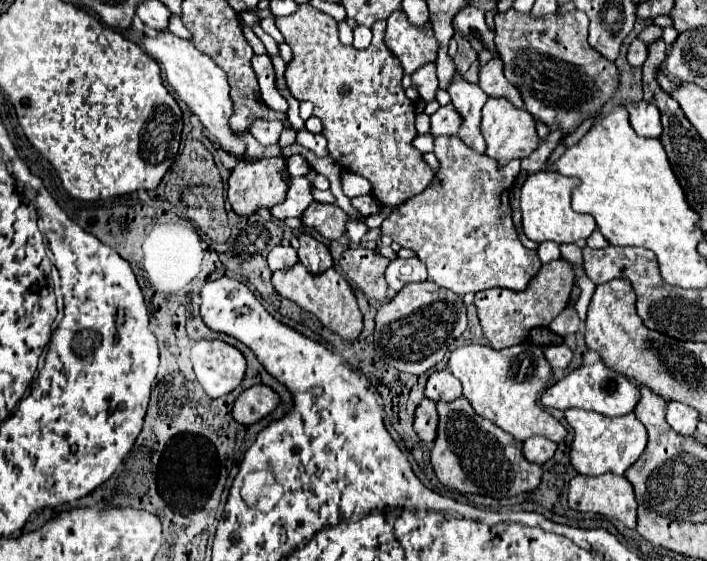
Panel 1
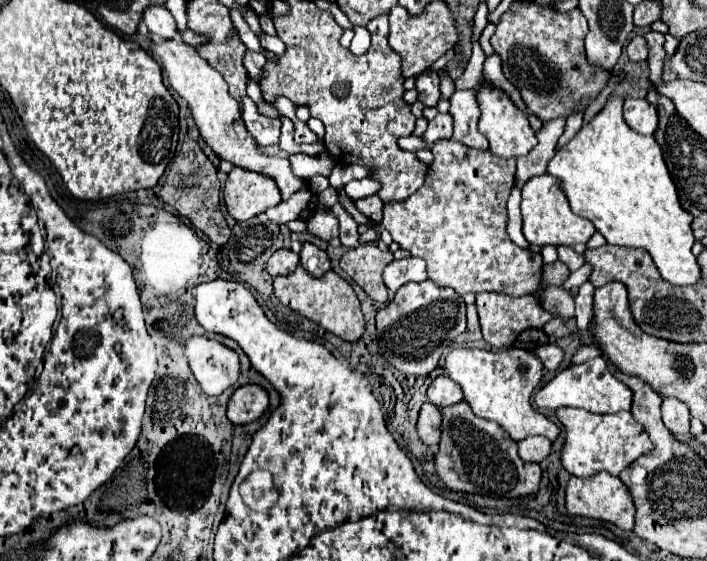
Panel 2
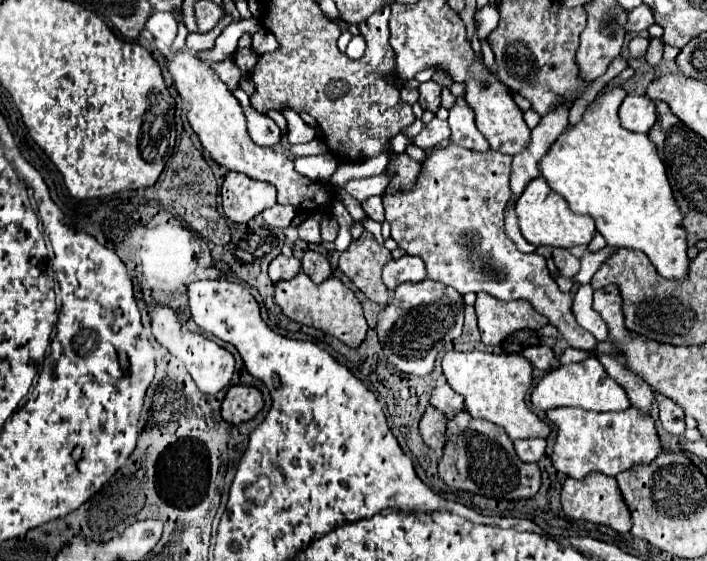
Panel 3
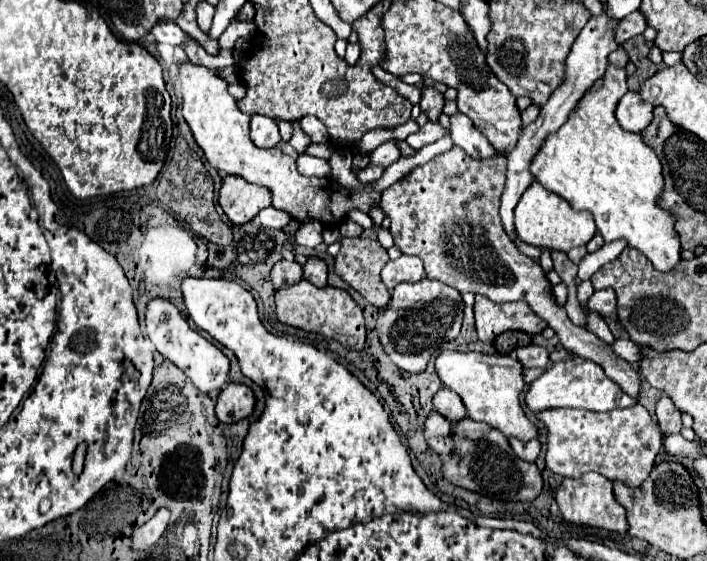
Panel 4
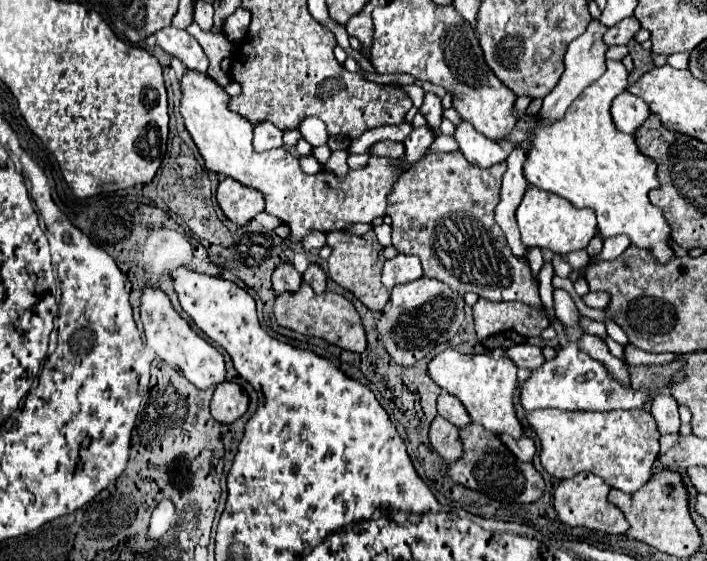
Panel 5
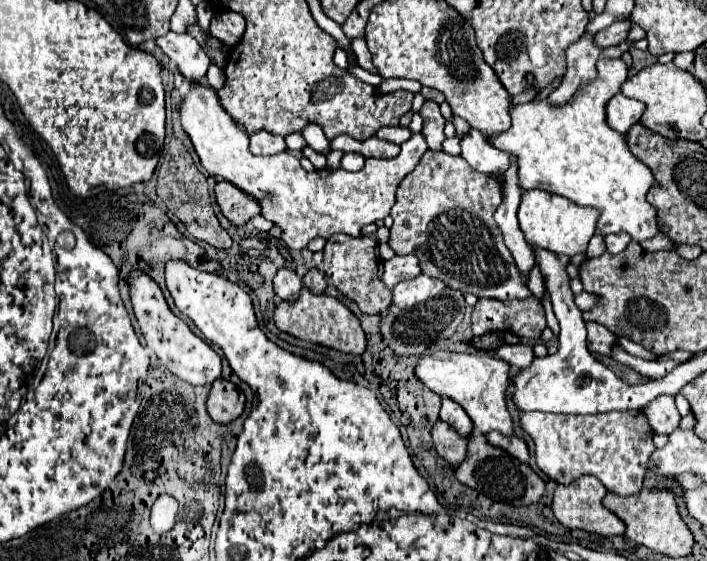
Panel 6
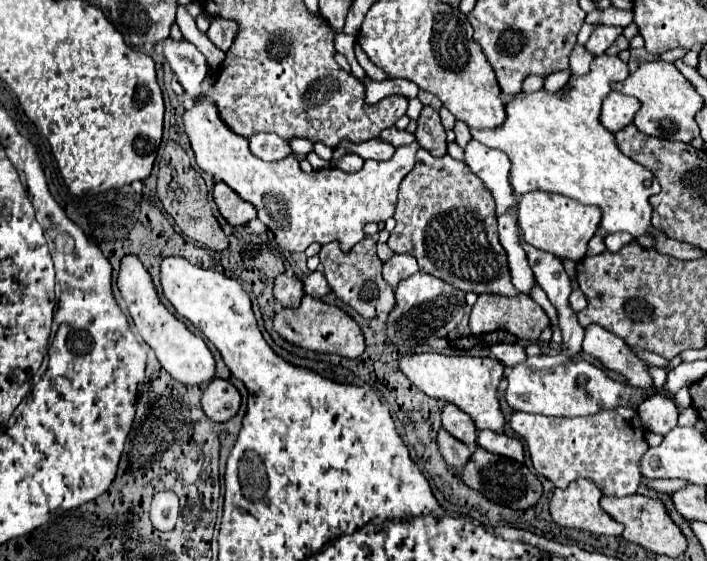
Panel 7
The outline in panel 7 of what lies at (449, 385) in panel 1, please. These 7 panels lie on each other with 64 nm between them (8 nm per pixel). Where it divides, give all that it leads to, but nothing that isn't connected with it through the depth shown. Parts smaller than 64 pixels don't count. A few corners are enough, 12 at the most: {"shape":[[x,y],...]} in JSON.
{"shape":[[454,404],[442,412],[442,428],[476,446],[478,430],[466,412]]}

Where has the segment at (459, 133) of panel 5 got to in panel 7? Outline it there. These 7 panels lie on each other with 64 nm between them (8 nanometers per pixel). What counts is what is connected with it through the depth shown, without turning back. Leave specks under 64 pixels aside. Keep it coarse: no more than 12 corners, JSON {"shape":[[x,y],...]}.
{"shape":[[468,142],[468,168],[496,202],[496,216],[514,210],[508,156]]}

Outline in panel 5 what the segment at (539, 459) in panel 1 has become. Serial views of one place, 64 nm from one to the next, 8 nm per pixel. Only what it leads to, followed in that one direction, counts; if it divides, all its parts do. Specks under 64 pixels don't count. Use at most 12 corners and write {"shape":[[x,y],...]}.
{"shape":[[508,434],[498,438],[522,462],[532,460],[536,448],[526,436],[512,438]]}

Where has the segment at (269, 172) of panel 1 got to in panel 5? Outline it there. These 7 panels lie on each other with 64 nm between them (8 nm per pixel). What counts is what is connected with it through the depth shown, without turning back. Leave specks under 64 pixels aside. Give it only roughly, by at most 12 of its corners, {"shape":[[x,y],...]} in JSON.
{"shape":[[228,178],[216,200],[238,226],[264,210],[264,196]]}

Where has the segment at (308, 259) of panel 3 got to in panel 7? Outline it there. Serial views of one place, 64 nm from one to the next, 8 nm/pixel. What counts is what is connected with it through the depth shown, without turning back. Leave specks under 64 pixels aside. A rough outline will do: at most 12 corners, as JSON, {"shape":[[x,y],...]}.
{"shape":[[312,272],[304,280],[304,292],[314,298],[330,294],[322,272]]}

